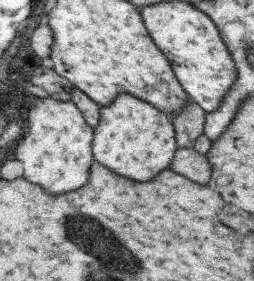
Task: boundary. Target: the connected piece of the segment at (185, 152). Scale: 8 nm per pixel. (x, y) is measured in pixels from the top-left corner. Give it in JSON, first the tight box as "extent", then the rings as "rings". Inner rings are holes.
{"extent":[168,147,209,184],"rings":[[[177,147],[172,161],[169,161],[168,169],[197,182],[197,184],[207,184],[209,182],[207,160],[205,160],[205,156],[197,154],[193,147]]]}

